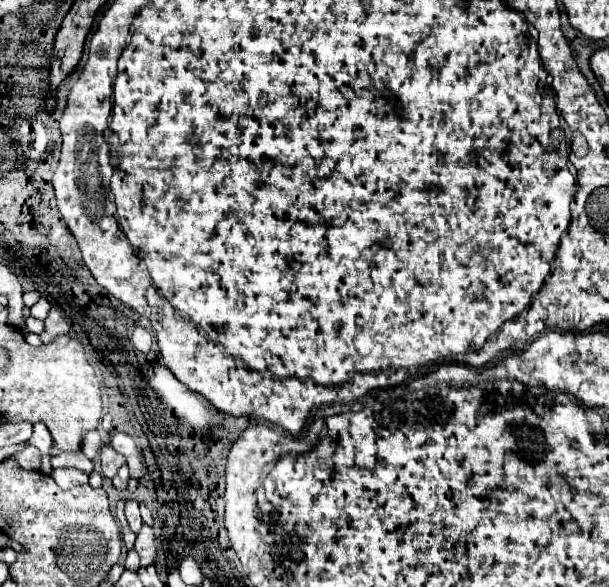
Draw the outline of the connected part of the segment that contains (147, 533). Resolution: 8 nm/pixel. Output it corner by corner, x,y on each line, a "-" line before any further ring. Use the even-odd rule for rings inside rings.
142,525
138,537
136,537
136,543
134,543
134,549
140,553
140,565
146,567
150,563
154,563
156,559
156,545
154,545
156,537
154,537
154,529
150,525

